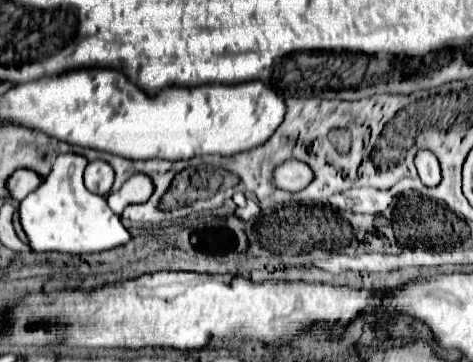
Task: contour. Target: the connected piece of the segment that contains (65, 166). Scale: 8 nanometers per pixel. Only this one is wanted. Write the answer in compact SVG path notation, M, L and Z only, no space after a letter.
M79 154L57 156L51 174L19 204L21 226L35 252L63 252L63 254L97 254L119 248L131 240L131 234L121 224L119 216L111 212L103 196L89 192L83 186L83 170L87 158Z

